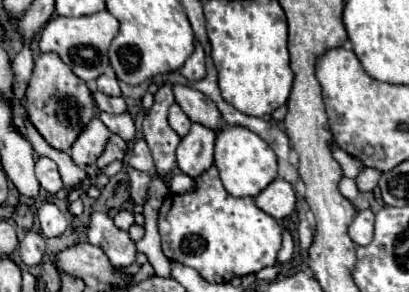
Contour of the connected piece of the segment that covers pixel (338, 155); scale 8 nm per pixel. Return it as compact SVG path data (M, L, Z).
M334 147L332 151L334 151L334 159L340 163L340 167L342 167L342 171L344 171L346 177L356 179L356 177L364 171L364 165L362 165L356 157L350 157L348 153L344 153L344 151L338 149L338 147Z

